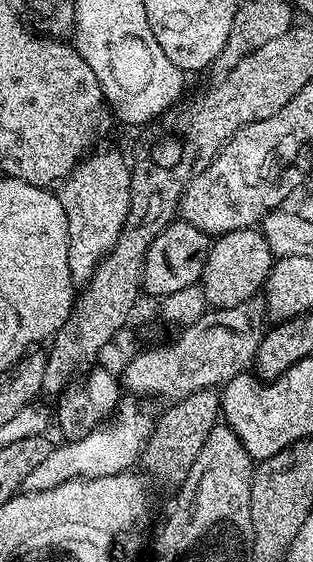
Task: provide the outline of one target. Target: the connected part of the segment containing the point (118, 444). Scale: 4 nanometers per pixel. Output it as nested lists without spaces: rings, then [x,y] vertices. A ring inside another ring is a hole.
[[[128,395],[121,400],[117,410],[112,414],[106,427],[90,431],[84,437],[77,437],[67,443],[57,444],[46,455],[46,459],[35,471],[26,475],[23,488],[29,493],[50,491],[67,481],[75,481],[82,477],[117,477],[119,473],[127,473],[139,462],[143,449],[151,437],[157,418],[152,415],[151,404]]]

